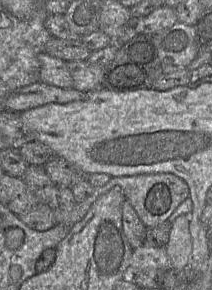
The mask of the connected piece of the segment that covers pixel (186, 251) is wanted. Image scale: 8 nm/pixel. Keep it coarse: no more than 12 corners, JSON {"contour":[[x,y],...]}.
{"contour":[[190,214],[178,217],[165,246],[171,268],[190,262]]}

